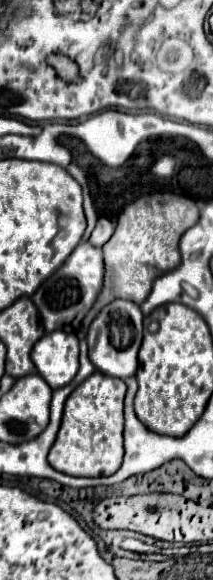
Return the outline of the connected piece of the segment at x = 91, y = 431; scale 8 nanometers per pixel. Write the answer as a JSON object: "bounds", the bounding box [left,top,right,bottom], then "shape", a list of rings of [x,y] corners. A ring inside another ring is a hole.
{"bounds":[48,372,126,478],"shape":[[[94,372],[70,394],[64,406],[62,426],[48,454],[48,462],[54,470],[60,470],[68,476],[96,478],[96,476],[112,476],[120,468],[124,456],[122,448],[124,394],[126,394],[124,380],[104,376],[100,372]]]}

